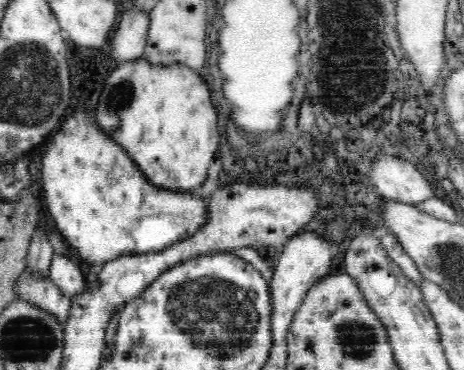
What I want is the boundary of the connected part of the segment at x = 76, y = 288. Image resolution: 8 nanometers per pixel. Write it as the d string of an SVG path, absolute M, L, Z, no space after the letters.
M54 253L48 277L60 290L61 295L68 299L74 299L84 293L91 283L91 280L86 279L86 274L72 262L72 259L60 253Z

